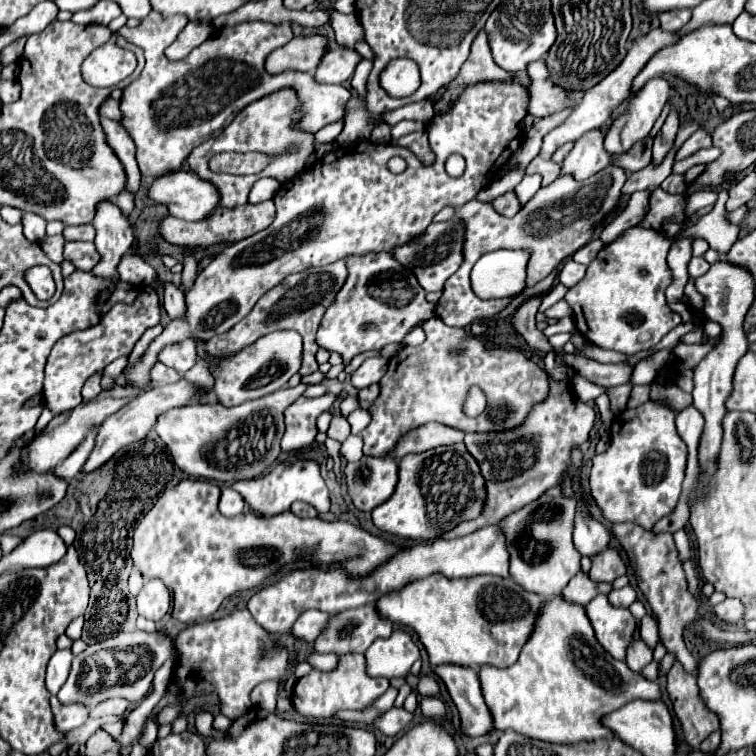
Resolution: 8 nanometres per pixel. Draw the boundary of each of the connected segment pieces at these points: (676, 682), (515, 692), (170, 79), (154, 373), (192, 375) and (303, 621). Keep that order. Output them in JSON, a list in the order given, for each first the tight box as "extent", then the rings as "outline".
[{"extent":[667,661,719,749],"outline":[[[675,661],[667,673],[667,695],[673,703],[675,717],[679,719],[683,741],[689,747],[697,749],[711,733],[719,729],[719,719],[711,715],[703,703],[699,703],[695,675],[687,673],[679,661]]]},{"extent":[479,595,659,743],"outline":[[[561,595],[545,599],[535,621],[535,627],[521,649],[521,655],[515,665],[499,669],[483,665],[479,667],[479,679],[485,703],[491,711],[495,729],[515,731],[531,739],[549,741],[549,743],[577,743],[577,741],[595,741],[609,737],[611,733],[601,725],[601,715],[611,713],[633,699],[659,699],[659,685],[643,679],[639,673],[633,673],[625,661],[615,661],[603,647],[597,643],[593,627],[587,619],[583,607],[563,601]]]},{"extent":[113,11,351,177],"outline":[[[151,11],[139,27],[129,29],[129,27],[121,27],[119,31],[113,33],[113,39],[117,39],[119,35],[125,37],[125,41],[137,45],[143,49],[145,55],[145,69],[141,71],[141,77],[137,77],[135,81],[131,81],[121,95],[121,119],[119,123],[125,127],[125,131],[129,133],[129,137],[135,143],[135,157],[137,157],[137,165],[141,175],[147,177],[157,177],[163,173],[171,173],[177,171],[181,167],[181,163],[187,159],[187,155],[199,147],[203,141],[217,137],[233,119],[235,115],[245,109],[247,105],[251,105],[255,99],[261,99],[265,95],[271,95],[275,91],[281,91],[285,87],[293,89],[297,99],[303,103],[301,105],[301,113],[303,117],[295,122],[294,127],[305,129],[307,133],[317,133],[321,127],[335,123],[343,117],[343,109],[347,99],[351,97],[351,93],[343,87],[343,85],[317,85],[313,81],[313,75],[309,73],[283,73],[283,75],[267,75],[267,71],[263,69],[263,59],[277,47],[289,43],[293,39],[293,29],[291,23],[263,23],[263,21],[247,21],[247,23],[239,23],[233,27],[221,27],[215,31],[213,37],[209,37],[205,43],[201,43],[197,49],[193,49],[185,59],[181,61],[171,61],[165,55],[165,49],[175,41],[175,37],[179,35],[179,31],[187,25],[187,17],[185,15],[173,15],[169,19],[163,19],[161,15],[155,15],[155,11]]]},{"extent":[149,363,179,385],"outline":[[[155,363],[149,375],[151,375],[151,381],[153,381],[153,383],[157,383],[157,385],[165,385],[165,383],[175,383],[175,381],[179,379],[177,371],[173,371],[173,369],[165,367],[163,363]]]},{"extent":[187,361,213,391],"outline":[[[197,361],[197,365],[193,369],[187,371],[187,381],[195,383],[195,385],[203,385],[207,391],[213,387],[213,377],[209,373],[209,365],[207,361]]]},{"extent":[293,609,335,641],"outline":[[[309,609],[305,613],[299,615],[299,619],[293,625],[293,635],[301,641],[315,641],[319,637],[319,633],[325,629],[327,621],[335,617],[331,613],[323,613],[317,609]]]}]

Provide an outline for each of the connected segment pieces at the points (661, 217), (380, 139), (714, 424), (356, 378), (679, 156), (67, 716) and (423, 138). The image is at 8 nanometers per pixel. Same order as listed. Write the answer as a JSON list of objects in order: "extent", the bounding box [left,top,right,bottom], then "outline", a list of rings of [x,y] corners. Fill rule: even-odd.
[{"extent":[641,189,685,229],"outline":[[[655,189],[649,199],[649,213],[643,219],[641,226],[646,229],[656,229],[661,227],[665,220],[673,223],[682,222],[683,207],[685,207],[683,195],[669,195],[663,189]]]},{"extent":[371,125,391,143],"outline":[[[389,125],[375,127],[375,131],[371,133],[371,141],[377,141],[377,143],[389,143],[389,141],[391,141],[391,127],[389,127]]]},{"extent":[693,261,755,473],"outline":[[[717,261],[711,265],[711,269],[701,275],[699,279],[695,279],[695,287],[697,291],[705,297],[705,315],[721,325],[721,337],[715,343],[715,347],[697,363],[695,371],[695,387],[693,387],[693,405],[703,413],[705,417],[705,429],[701,435],[701,443],[699,443],[699,461],[701,461],[701,471],[703,473],[711,473],[715,469],[715,457],[719,453],[719,443],[721,443],[721,419],[727,413],[725,411],[725,399],[727,393],[731,393],[731,379],[733,379],[733,371],[737,361],[741,359],[741,355],[747,351],[749,341],[747,335],[743,331],[743,319],[749,311],[749,307],[753,305],[755,299],[755,279],[753,275],[735,263],[727,263],[727,261]]]},{"extent":[349,357,387,389],"outline":[[[371,357],[357,371],[353,371],[349,379],[355,389],[365,389],[373,383],[379,383],[379,379],[383,377],[383,371],[387,371],[387,359]]]},{"extent":[675,129,712,160],"outline":[[[699,129],[689,137],[677,151],[675,160],[683,160],[702,148],[711,148],[712,140],[710,134]]]},{"extent":[53,699,89,733],"outline":[[[57,699],[57,707],[53,707],[53,711],[55,711],[55,723],[57,723],[59,731],[63,731],[63,733],[69,733],[69,731],[81,727],[89,719],[89,707],[85,707],[81,703],[63,705]]]},{"extent":[391,131,431,163],"outline":[[[415,131],[415,133],[411,133],[407,137],[401,137],[399,141],[391,141],[391,143],[399,145],[399,147],[405,147],[405,149],[411,149],[421,159],[427,159],[431,163],[431,151],[427,147],[427,133],[425,131]]]}]

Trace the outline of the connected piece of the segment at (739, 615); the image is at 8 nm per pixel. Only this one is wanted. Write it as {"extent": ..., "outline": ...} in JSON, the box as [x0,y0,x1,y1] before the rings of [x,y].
{"extent":[715,599,745,625],"outline":[[[725,599],[723,603],[719,603],[715,607],[715,613],[721,621],[729,623],[729,625],[737,625],[743,623],[743,615],[745,615],[745,607],[739,599]]]}

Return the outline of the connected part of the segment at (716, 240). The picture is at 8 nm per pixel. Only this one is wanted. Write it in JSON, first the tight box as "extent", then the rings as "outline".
{"extent":[675,193,739,249],"outline":[[[725,193],[719,195],[713,209],[703,215],[693,227],[683,231],[675,241],[683,238],[703,238],[711,245],[711,249],[731,249],[739,239],[739,227],[728,222],[725,216]]]}

